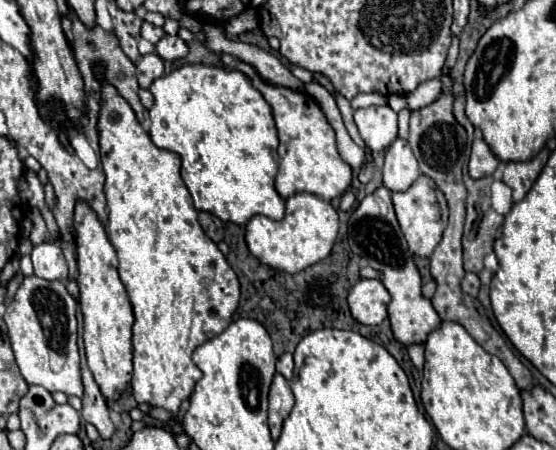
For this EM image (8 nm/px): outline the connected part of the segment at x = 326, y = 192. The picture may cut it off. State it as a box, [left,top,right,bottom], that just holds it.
[227,63,353,201]

